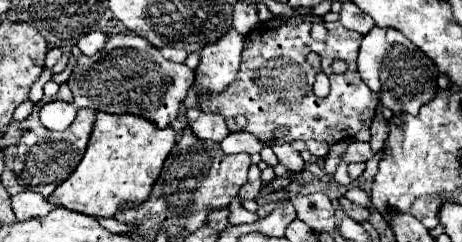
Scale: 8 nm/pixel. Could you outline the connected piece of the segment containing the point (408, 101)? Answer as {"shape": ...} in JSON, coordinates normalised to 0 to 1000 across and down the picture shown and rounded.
{"shape":[[[812,107],[781,174],[777,240],[773,240],[777,306],[786,339],[820,397],[825,430],[842,446],[846,463],[881,463],[903,471],[907,446],[946,380],[946,314],[950,289],[942,281],[942,256],[924,240],[890,165],[881,165],[868,132],[851,116],[820,116]]]}

